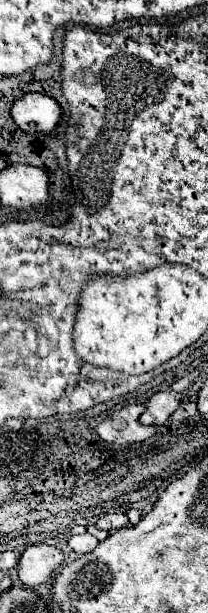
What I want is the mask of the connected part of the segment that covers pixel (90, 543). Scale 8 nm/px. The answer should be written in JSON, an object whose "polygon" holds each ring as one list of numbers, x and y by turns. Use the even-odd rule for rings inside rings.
{"polygon":[[85,532,85,534,75,534,75,536,71,536,67,544,69,544,71,550,77,552,77,554,89,554,91,550,97,548,99,540,97,540,95,536,91,536,89,532]]}

